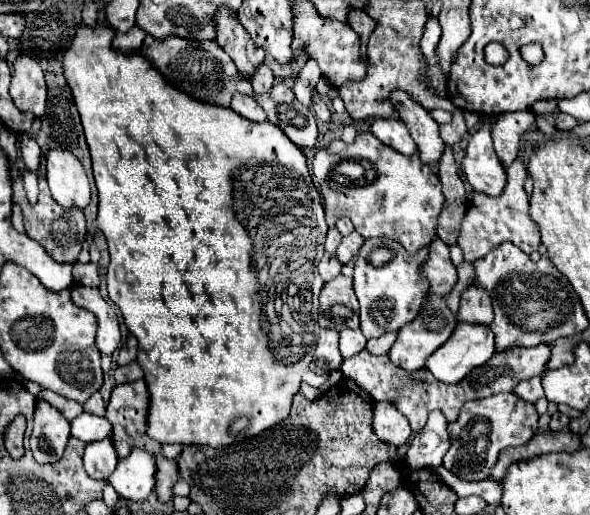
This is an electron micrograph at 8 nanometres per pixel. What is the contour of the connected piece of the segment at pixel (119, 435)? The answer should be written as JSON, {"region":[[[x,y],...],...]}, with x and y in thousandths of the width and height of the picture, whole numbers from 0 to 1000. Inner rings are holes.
{"region":[[[244,738],[203,746],[190,757],[186,781],[180,788],[180,812],[186,816],[186,823],[193,831],[190,858],[193,858],[193,870],[200,878],[200,889],[214,889],[220,882],[220,874],[231,866],[258,874],[261,882],[271,882],[271,862],[247,843],[247,796],[251,796],[251,757],[247,757]]]}

